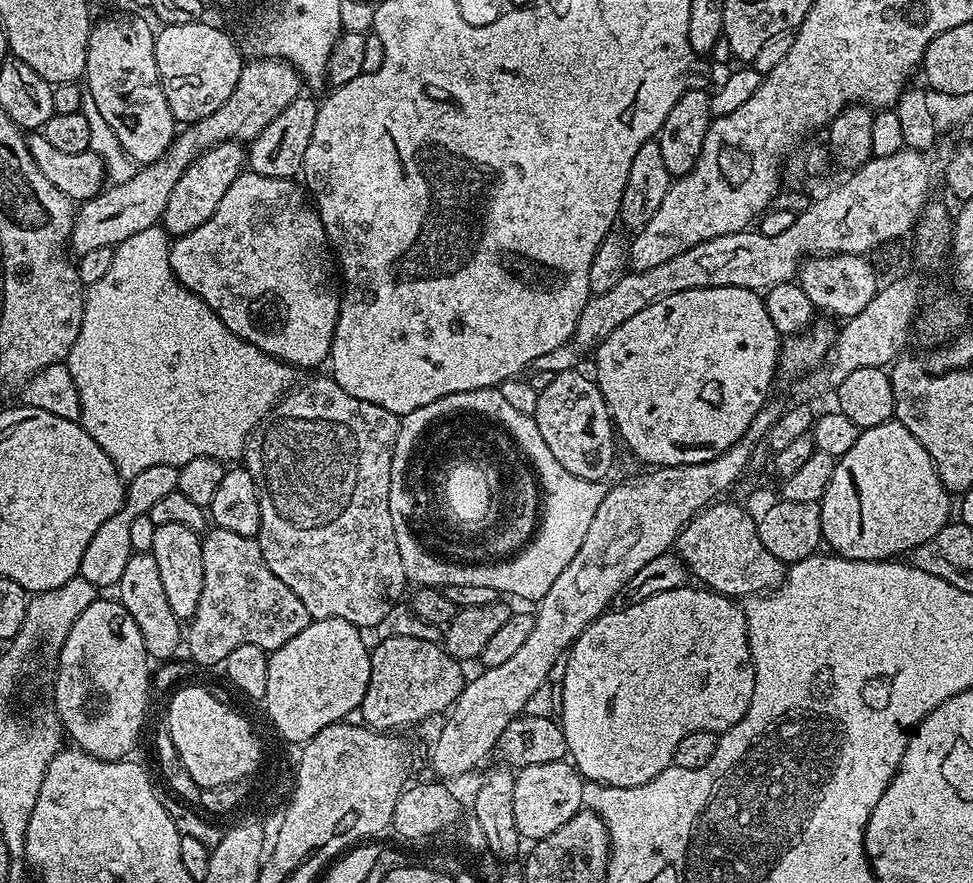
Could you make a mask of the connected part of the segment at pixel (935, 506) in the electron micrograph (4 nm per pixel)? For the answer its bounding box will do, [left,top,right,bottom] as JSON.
[820,419,954,560]

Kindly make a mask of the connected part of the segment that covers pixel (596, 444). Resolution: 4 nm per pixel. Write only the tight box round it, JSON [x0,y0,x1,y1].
[535,370,618,480]

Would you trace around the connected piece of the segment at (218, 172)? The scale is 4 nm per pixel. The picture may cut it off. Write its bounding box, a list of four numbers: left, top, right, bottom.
[162,141,246,237]

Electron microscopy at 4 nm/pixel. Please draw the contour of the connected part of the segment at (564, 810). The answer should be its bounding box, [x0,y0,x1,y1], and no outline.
[514,759,585,842]

